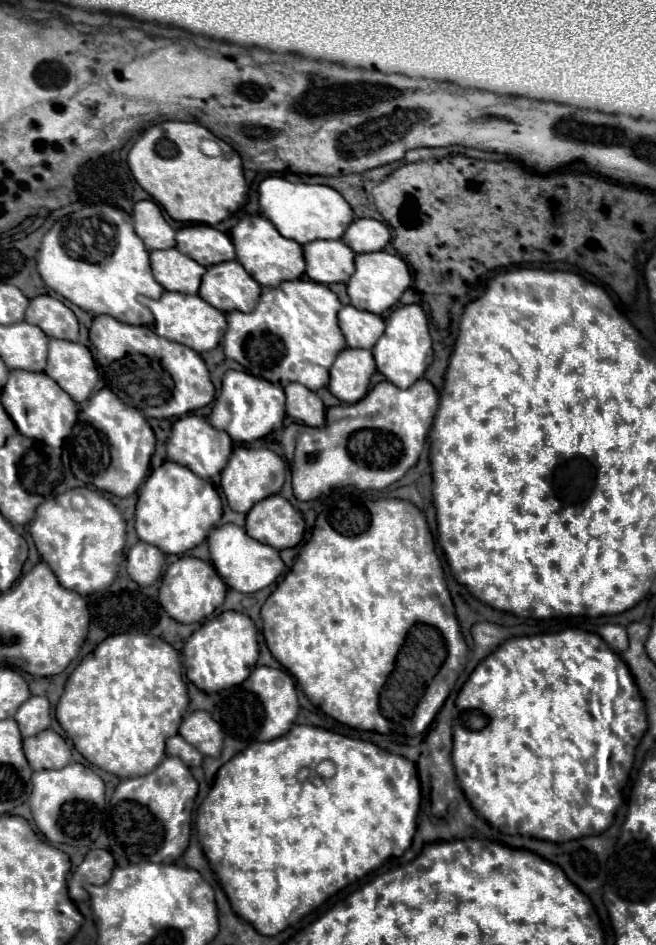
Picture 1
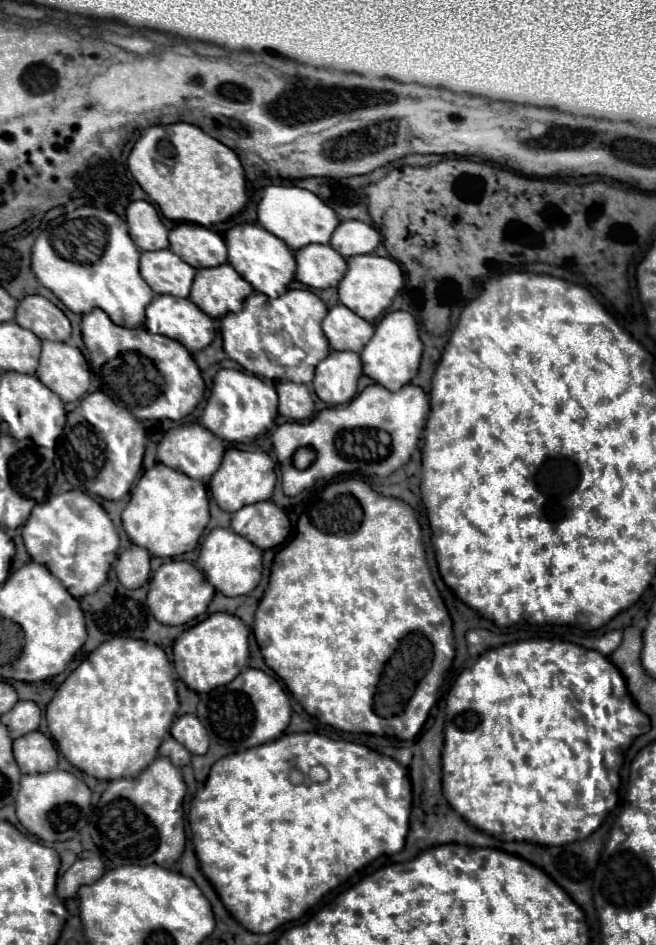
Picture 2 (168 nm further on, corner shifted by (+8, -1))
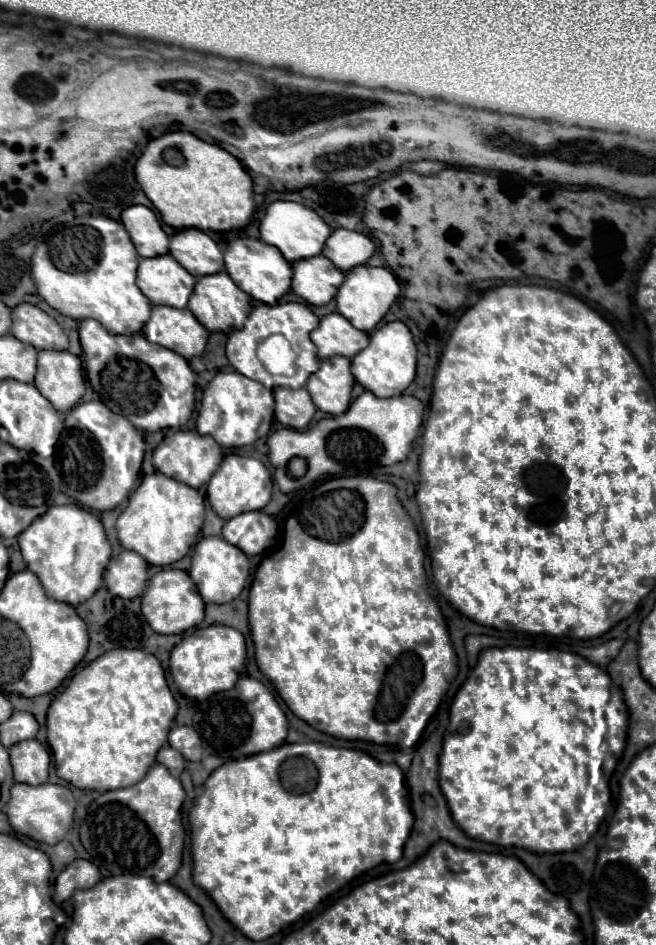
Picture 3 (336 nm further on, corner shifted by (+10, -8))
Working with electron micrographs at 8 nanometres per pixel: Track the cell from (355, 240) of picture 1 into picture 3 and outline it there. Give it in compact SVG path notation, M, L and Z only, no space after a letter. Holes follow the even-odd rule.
M336 228L326 240L322 254L328 260L332 260L336 268L340 268L342 272L348 272L354 266L366 264L368 258L374 254L374 250L376 246L368 236L346 228Z

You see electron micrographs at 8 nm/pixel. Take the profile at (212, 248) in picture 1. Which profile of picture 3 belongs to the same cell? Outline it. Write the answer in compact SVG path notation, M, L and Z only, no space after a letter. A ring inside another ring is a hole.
M186 228L172 236L170 254L192 272L192 276L208 276L224 270L218 244L198 228Z

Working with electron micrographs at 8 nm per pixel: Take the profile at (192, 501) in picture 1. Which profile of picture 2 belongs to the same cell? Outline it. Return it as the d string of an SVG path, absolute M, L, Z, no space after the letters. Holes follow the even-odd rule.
M162 463L144 471L136 483L130 503L122 511L124 531L132 543L144 547L154 557L180 557L192 551L210 521L207 488L202 481L190 479Z

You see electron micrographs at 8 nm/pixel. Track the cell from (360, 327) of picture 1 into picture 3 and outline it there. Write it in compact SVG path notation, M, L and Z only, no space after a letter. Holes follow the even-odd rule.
M338 312L326 314L320 320L318 328L310 334L310 340L316 344L316 348L318 348L316 356L320 360L336 356L336 354L352 358L352 356L356 356L356 352L360 352L368 346L368 334L356 330Z

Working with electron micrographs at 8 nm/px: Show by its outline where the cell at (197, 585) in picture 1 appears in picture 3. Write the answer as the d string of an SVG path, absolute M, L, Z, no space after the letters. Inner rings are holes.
M168 568L150 578L148 588L142 596L142 614L154 632L180 634L198 626L204 620L204 600L200 600L196 586L192 584L192 580L188 580L188 574L184 570Z

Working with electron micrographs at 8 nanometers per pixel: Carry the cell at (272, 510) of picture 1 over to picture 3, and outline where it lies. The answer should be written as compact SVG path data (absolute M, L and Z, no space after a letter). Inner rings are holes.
M244 512L224 524L222 538L246 556L256 556L276 546L278 524L264 512Z

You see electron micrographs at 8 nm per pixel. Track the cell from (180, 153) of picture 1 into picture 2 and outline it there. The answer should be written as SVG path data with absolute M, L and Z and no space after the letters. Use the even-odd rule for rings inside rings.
M174 123L174 125L154 125L148 127L142 137L134 143L128 155L128 169L138 185L146 191L146 195L160 207L162 215L172 221L188 221L196 225L212 225L222 223L240 213L247 204L246 177L244 169L232 149L222 145L220 141L206 135L200 127L190 123Z

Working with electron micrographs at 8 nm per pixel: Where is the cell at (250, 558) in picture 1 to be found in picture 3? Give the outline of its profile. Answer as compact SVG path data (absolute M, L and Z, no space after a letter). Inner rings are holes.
M200 538L198 544L194 546L194 554L192 554L192 568L190 568L190 578L196 584L200 596L204 602L214 602L214 604L228 604L234 598L238 598L238 594L242 592L246 578L250 574L250 566L248 566L248 556L244 556L244 552L240 552L236 546L228 544L224 538Z

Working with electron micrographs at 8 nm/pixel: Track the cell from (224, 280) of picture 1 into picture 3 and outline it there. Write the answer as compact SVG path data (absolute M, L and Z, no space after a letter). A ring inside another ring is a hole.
M226 272L202 276L196 280L196 288L188 300L190 312L198 318L198 322L210 332L230 332L232 328L242 328L244 320L250 312L250 296L242 292Z

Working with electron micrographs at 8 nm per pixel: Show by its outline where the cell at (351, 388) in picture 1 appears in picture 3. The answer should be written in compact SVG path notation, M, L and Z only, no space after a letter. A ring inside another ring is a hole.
M344 356L322 360L318 372L314 372L306 384L316 408L334 416L348 410L352 386L354 376L350 372L350 360Z

